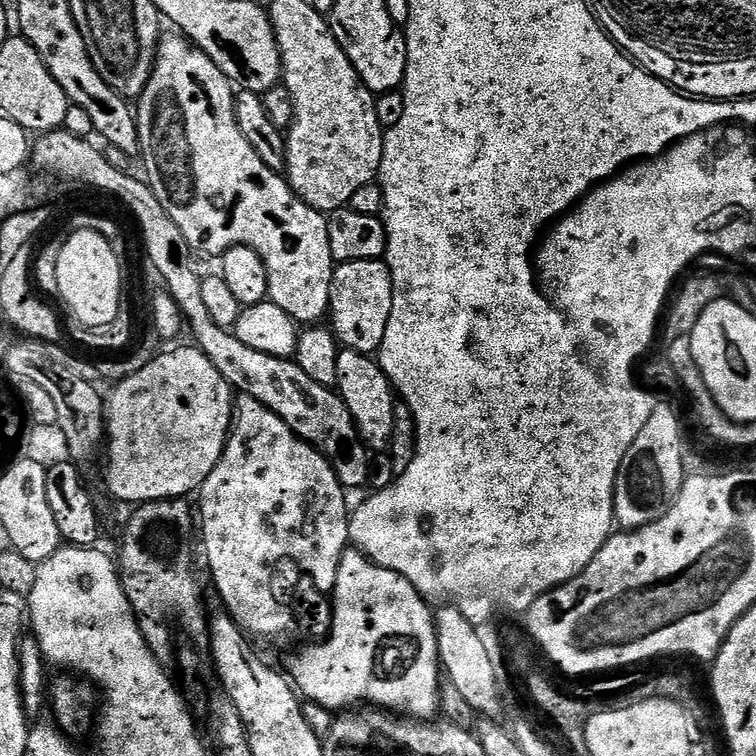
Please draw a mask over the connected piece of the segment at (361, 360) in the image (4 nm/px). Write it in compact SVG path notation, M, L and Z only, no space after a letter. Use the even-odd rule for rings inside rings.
M344 348L338 354L338 378L334 388L350 410L365 444L373 453L383 453L392 443L398 415L398 396L379 363L371 355L355 352L353 348Z

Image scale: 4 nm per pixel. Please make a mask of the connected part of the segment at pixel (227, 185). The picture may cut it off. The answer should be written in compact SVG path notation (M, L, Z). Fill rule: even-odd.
M161 35L160 45L156 48L156 62L152 65L152 73L142 90L142 94L135 101L134 111L136 113L136 129L139 134L140 150L139 155L144 156L144 168L148 171L146 183L151 188L152 193L158 198L158 202L164 208L174 226L184 235L184 243L188 248L192 247L196 252L205 252L208 256L223 257L224 253L237 244L246 246L254 250L262 258L266 266L266 278L268 279L268 300L273 304L282 306L290 318L294 318L297 325L316 326L320 320L329 315L332 306L332 274L334 271L334 257L330 246L330 234L328 233L328 216L318 209L310 207L301 196L297 196L295 190L288 185L287 179L281 173L270 170L258 154L254 154L254 146L246 142L246 134L238 130L238 118L236 117L236 97L234 95L234 85L232 81L222 74L222 70L207 56L201 48L197 48L191 40L183 35L176 36Z

